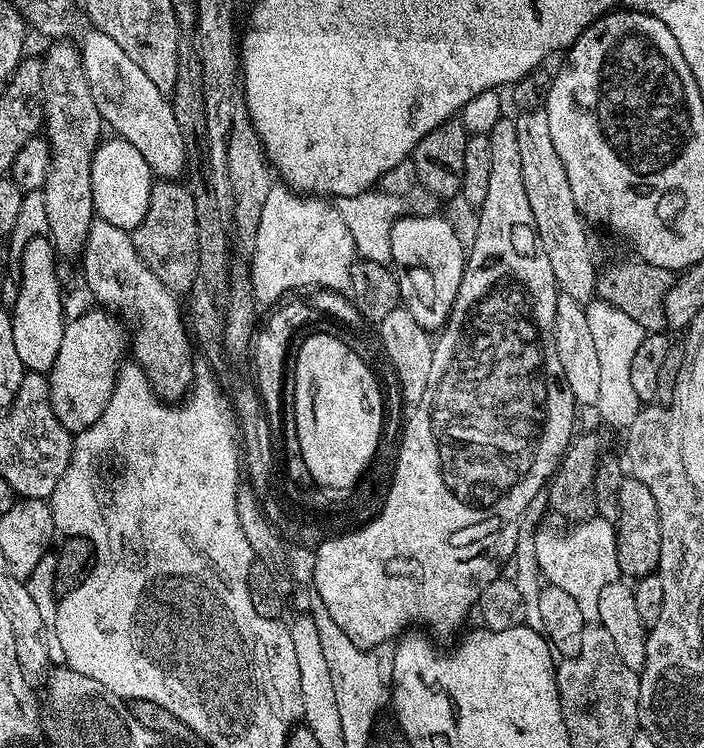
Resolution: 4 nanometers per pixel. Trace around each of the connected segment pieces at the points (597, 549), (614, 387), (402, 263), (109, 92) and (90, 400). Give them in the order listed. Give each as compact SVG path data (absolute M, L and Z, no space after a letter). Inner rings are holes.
M593 518L581 524L561 526L559 523L541 523L536 529L534 546L538 549L540 575L554 586L562 586L566 594L574 594L585 621L598 621L598 597L610 582L621 579L616 549L616 530L613 521Z
M599 298L593 299L585 307L585 314L598 350L598 361L601 363L601 394L595 404L595 411L600 411L600 416L606 423L613 424L620 430L627 429L634 418L638 418L642 407L642 401L638 394L634 394L634 385L630 382L630 366L634 363L634 354L646 334L645 330L641 324L634 322L634 318L630 318L630 314Z
M405 214L394 222L390 232L392 246L392 264L395 268L396 280L400 283L400 299L403 307L414 314L418 326L425 328L429 334L443 329L448 323L448 315L458 294L458 286L462 282L464 265L466 263L466 244L460 241L456 228L444 216L411 216Z
M91 26L85 29L78 39L78 47L90 82L90 94L94 94L94 102L105 125L109 129L112 127L119 139L130 142L134 150L146 158L153 177L180 180L188 168L188 151L178 118L174 118L171 99L160 92L146 74L142 74L142 66L138 66L138 62L130 62L130 58L126 58L122 46L118 46L110 34L102 34L102 30Z
M108 310L84 312L67 321L62 334L62 346L58 358L54 358L52 371L47 373L48 397L52 403L58 422L67 432L79 434L84 432L106 410L110 394L114 394L117 375L122 367L120 355L126 352L126 332L117 317ZM84 312L84 313L83 313ZM116 319L116 320L115 320Z

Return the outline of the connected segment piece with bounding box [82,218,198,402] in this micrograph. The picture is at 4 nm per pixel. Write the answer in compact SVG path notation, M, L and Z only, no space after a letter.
M96 218L93 219L92 225L90 226L90 234L86 238L86 246L84 247L84 251L82 253L82 261L84 260L84 280L88 283L88 288L90 291L96 295L97 305L103 306L105 309L111 310L113 313L121 314L120 312L128 312L132 311L134 315L136 315L136 333L131 333L130 336L130 356L132 352L132 356L135 363L138 365L141 370L144 371L144 374L148 381L150 382L150 386L156 392L156 395L160 397L161 400L165 402L179 402L184 399L185 396L188 395L190 389L193 387L194 381L196 379L196 374L198 371L198 365L192 361L192 344L194 348L194 340L190 335L189 325L186 323L185 313L182 311L182 304L180 304L177 297L174 295L170 289L168 289L165 284L162 282L158 282L158 278L154 274L154 270L150 270L146 266L146 262L143 258L138 254L138 250L134 246L134 242L132 241L131 235L125 229L119 228L118 226L110 226L110 222L106 222L105 220Z

